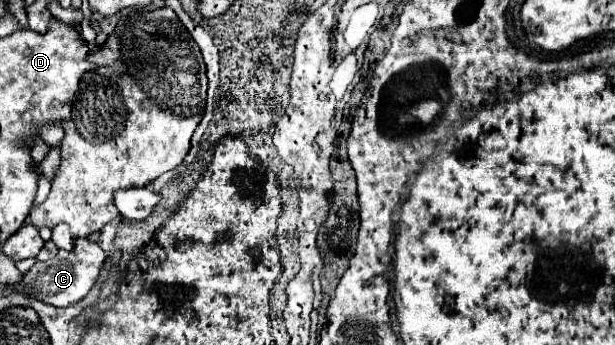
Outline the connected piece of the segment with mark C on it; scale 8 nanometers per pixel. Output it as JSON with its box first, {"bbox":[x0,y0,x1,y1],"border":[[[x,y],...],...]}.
{"bbox":[22,238,106,308],"border":[[[76,238],[72,252],[58,250],[58,254],[52,260],[36,262],[30,268],[30,272],[24,274],[22,290],[26,294],[32,294],[34,298],[40,298],[42,302],[48,302],[58,308],[66,308],[70,304],[80,302],[92,290],[104,262],[106,262],[106,252],[98,244],[88,242],[86,238]]]}

